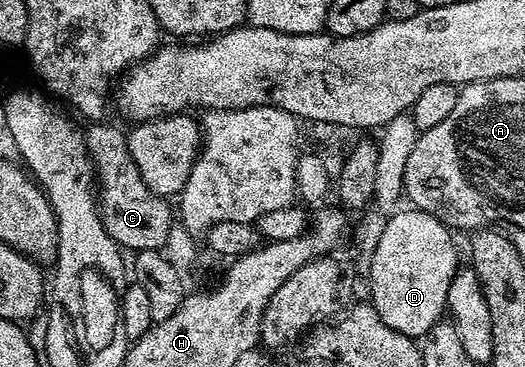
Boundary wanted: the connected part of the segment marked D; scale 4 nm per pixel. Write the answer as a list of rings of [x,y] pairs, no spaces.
[[[397,211],[377,243],[369,275],[369,300],[390,328],[412,338],[423,338],[440,323],[439,315],[444,315],[449,286],[461,261],[446,224],[428,212],[410,211]]]

